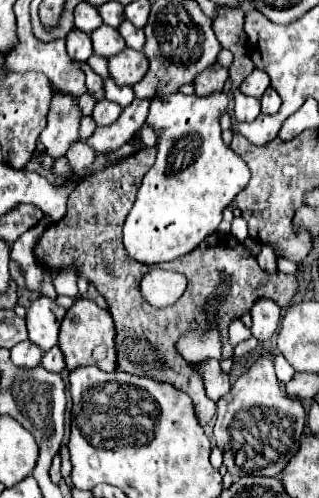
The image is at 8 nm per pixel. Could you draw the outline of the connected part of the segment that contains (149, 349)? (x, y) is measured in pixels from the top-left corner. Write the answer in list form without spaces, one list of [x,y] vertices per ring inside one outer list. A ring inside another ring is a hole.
[[[155,147],[137,151],[125,159],[119,159],[107,169],[81,179],[69,197],[67,215],[43,231],[33,253],[45,271],[73,271],[77,277],[85,277],[89,283],[93,283],[105,297],[117,329],[115,341],[119,371],[145,375],[155,381],[165,381],[179,387],[193,399],[199,423],[205,427],[215,417],[217,405],[207,399],[203,381],[189,369],[185,361],[181,361],[179,353],[175,351],[175,341],[183,331],[203,327],[205,323],[217,319],[221,321],[223,357],[232,357],[233,346],[227,339],[229,323],[247,313],[261,297],[269,297],[281,307],[287,307],[297,291],[297,279],[285,273],[265,273],[257,265],[257,259],[233,235],[213,233],[193,253],[179,259],[181,273],[187,277],[187,291],[183,293],[181,303],[175,303],[167,309],[153,309],[139,291],[139,281],[149,271],[149,265],[129,259],[121,241],[123,221],[133,207],[141,179],[151,169],[153,161]],[[105,265],[115,271],[115,277],[105,273]]]

